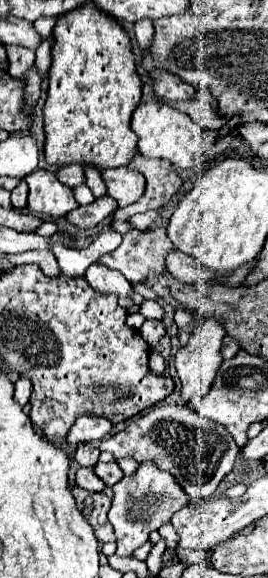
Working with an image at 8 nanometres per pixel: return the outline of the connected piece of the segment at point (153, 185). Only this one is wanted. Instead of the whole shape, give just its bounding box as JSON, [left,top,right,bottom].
[114,152,182,222]

